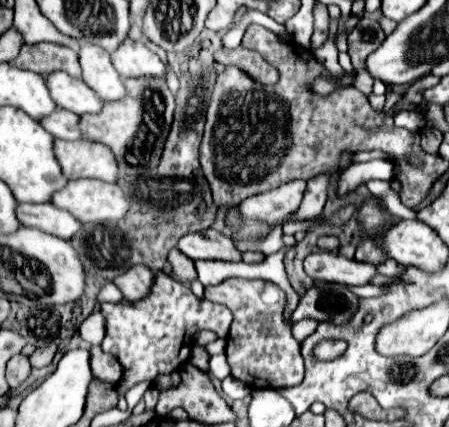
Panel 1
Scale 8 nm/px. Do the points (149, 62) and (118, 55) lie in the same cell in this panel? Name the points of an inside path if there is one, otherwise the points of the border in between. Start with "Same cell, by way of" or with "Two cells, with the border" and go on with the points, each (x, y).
Same cell, by way of (134, 55)

